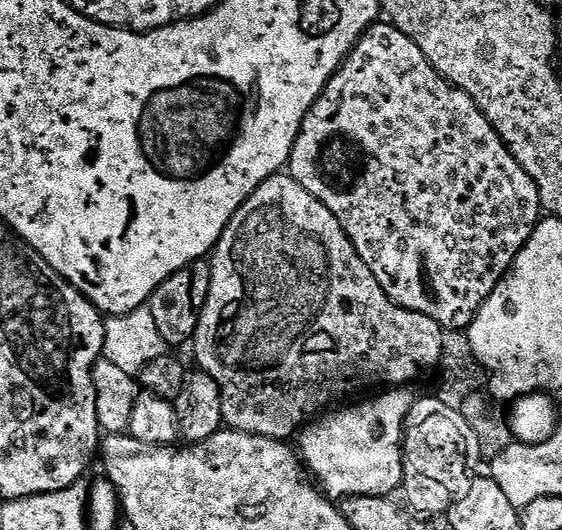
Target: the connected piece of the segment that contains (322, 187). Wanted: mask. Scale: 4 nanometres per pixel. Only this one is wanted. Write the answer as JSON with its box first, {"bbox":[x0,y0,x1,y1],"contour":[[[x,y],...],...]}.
{"bbox":[286,21,542,329],"contour":[[[377,21],[367,27],[340,64],[340,68],[330,77],[302,121],[286,167],[292,178],[298,181],[298,185],[306,189],[306,193],[322,201],[322,205],[326,205],[326,209],[330,209],[330,213],[338,217],[358,257],[362,257],[362,261],[370,265],[370,273],[378,277],[378,285],[382,285],[384,292],[399,307],[405,307],[414,313],[426,313],[426,317],[438,321],[445,329],[451,329],[456,323],[461,323],[467,329],[472,324],[478,309],[484,304],[486,297],[494,293],[494,289],[510,269],[514,257],[518,257],[522,245],[530,241],[530,233],[534,233],[542,218],[538,185],[534,185],[526,169],[522,169],[522,165],[518,165],[516,158],[509,153],[508,146],[492,128],[482,109],[478,109],[478,105],[465,91],[441,79],[434,65],[426,61],[426,53],[422,53],[422,49],[418,49],[418,45],[414,45],[414,41],[406,37],[406,33],[387,21]]]}

